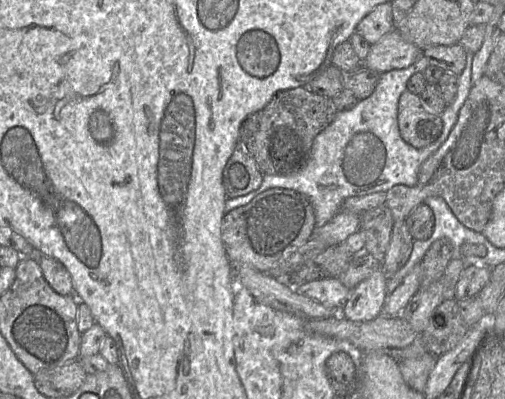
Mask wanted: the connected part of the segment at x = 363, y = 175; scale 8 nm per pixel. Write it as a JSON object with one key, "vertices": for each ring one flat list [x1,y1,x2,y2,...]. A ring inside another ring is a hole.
{"vertices":[[466,52,465,67,457,77,455,98,440,115,442,131,432,143,414,148,402,139,397,122,399,97,405,91,408,79,430,65,422,54,407,68,380,73,370,96,358,100,349,110,337,112,333,121,315,137,309,158,300,170,290,175,263,174,258,189,243,196,226,199,225,213,248,204,258,194,270,188,286,188,300,192,310,200,314,208,315,227,321,227,341,210,343,201,348,197,387,192,398,184,416,185,420,165,447,139,469,93,472,57,473,53]]}

